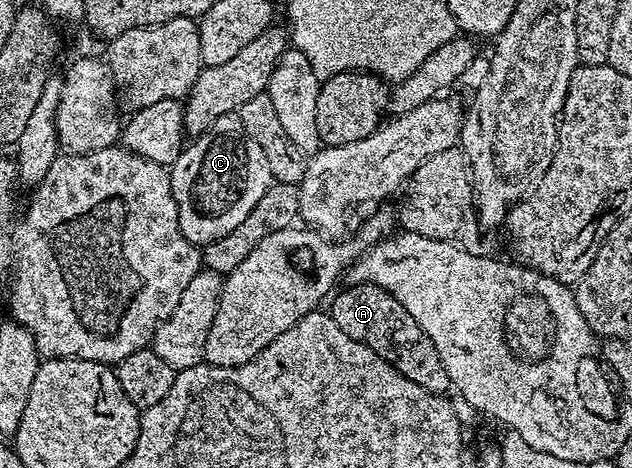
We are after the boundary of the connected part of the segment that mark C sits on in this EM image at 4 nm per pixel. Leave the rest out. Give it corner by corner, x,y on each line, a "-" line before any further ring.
235,113
217,119
207,132
194,138
169,172
173,199
177,199
181,235
200,247
229,235
233,227
241,224
245,215
257,207
261,195
265,195
273,183
265,151
249,139

